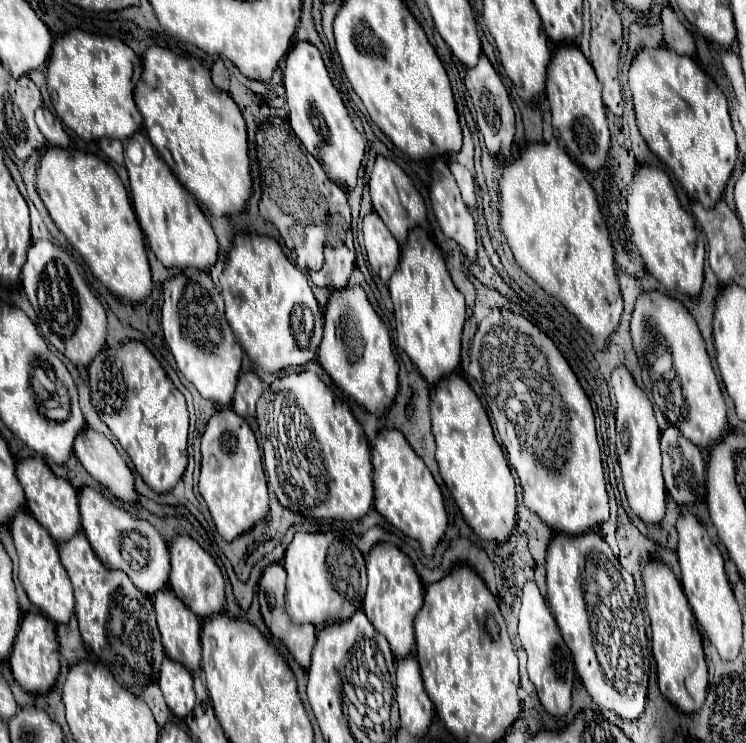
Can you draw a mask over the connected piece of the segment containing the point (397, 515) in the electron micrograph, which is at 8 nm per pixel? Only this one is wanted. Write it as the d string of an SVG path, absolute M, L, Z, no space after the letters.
M383 428L371 450L373 458L373 484L375 484L375 510L405 536L419 542L427 558L433 556L437 542L443 538L447 528L447 514L443 506L443 496L427 470L425 462L413 452L405 436L395 428Z

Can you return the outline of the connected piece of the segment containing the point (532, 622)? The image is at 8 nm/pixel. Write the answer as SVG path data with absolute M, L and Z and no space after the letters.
M527 582L523 588L521 612L519 612L519 638L527 652L527 672L529 672L531 682L535 684L541 706L545 708L549 716L555 716L555 718L565 716L571 708L571 690L573 690L573 680L575 680L573 658L535 582Z

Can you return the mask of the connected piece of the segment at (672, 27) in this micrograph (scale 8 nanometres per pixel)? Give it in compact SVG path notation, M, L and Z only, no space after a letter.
M665 6L661 12L661 24L663 24L663 34L665 34L665 46L671 48L677 54L685 56L695 56L695 40L691 32L679 22L675 12Z

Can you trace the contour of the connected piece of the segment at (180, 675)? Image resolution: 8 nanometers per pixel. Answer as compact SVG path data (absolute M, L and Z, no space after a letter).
M165 658L157 684L163 692L163 698L169 706L169 710L177 718L185 718L191 712L191 708L195 706L191 672L187 668L183 668L181 664L177 664L175 660Z

